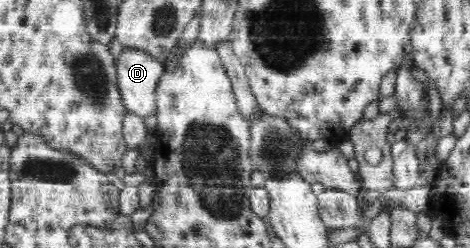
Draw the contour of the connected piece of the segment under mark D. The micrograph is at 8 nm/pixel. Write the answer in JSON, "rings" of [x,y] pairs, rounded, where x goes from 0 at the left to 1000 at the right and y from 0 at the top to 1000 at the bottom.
{"rings":[[[262,190],[245,262],[262,427],[304,480],[330,464],[330,367],[349,258],[304,202]]]}

